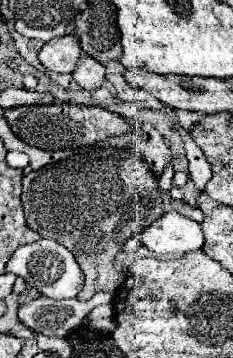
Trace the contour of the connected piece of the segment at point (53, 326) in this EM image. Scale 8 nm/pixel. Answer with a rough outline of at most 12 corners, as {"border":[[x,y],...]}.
{"border":[[111,292],[91,302],[39,296],[19,306],[19,320],[43,336],[67,336]]}

